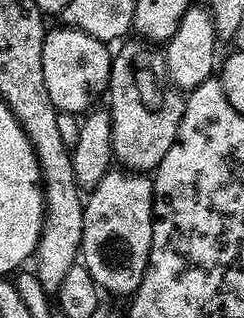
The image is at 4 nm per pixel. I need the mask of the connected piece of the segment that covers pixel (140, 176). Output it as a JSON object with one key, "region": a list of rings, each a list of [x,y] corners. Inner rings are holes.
{"region":[[[111,167],[104,175],[104,179],[100,179],[100,183],[96,183],[94,189],[89,190],[88,196],[85,198],[82,206],[82,252],[80,254],[81,264],[88,267],[88,271],[92,275],[92,279],[98,284],[99,290],[115,293],[118,297],[129,298],[138,290],[140,283],[144,279],[144,271],[148,267],[148,259],[150,258],[150,248],[152,247],[152,223],[154,222],[154,183],[153,180],[145,173],[139,173],[135,170],[125,167]]]}

